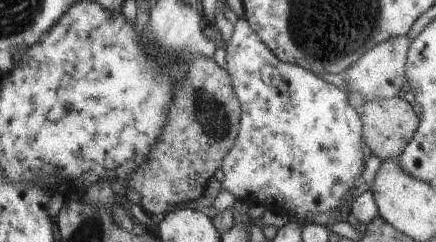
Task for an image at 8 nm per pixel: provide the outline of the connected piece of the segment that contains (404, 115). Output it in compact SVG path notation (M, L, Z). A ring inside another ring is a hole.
M397 95L388 98L367 99L359 113L364 144L370 149L371 154L377 156L380 161L396 159L412 138L419 123L419 117L410 107L410 103Z

